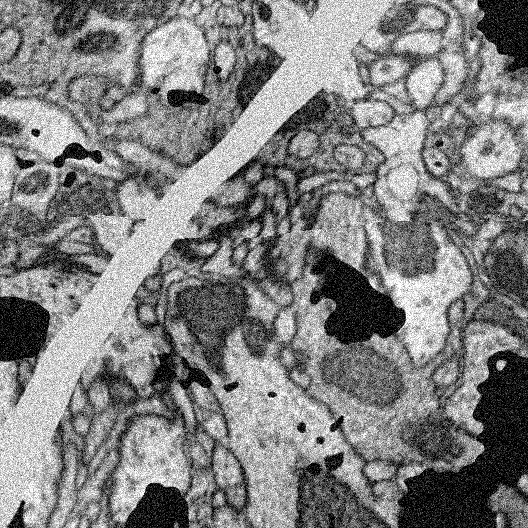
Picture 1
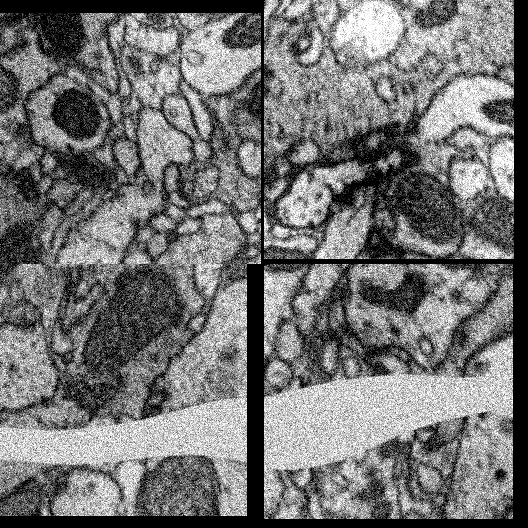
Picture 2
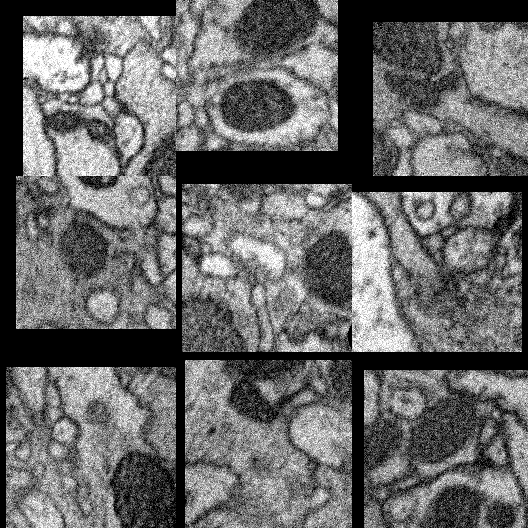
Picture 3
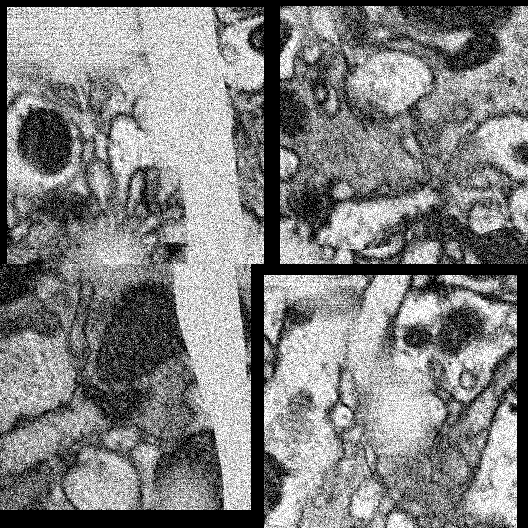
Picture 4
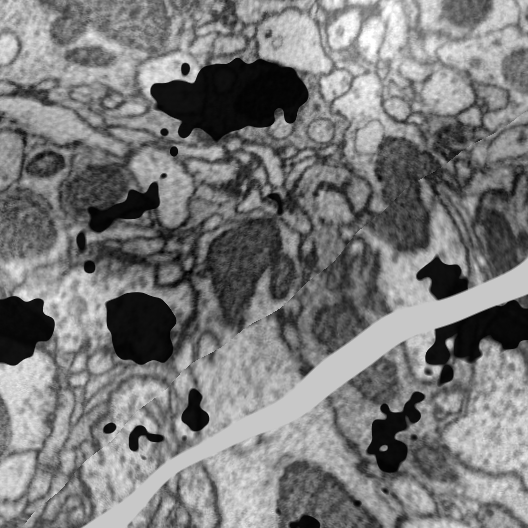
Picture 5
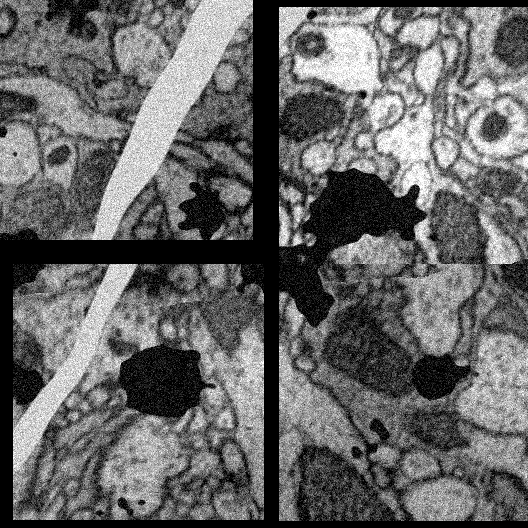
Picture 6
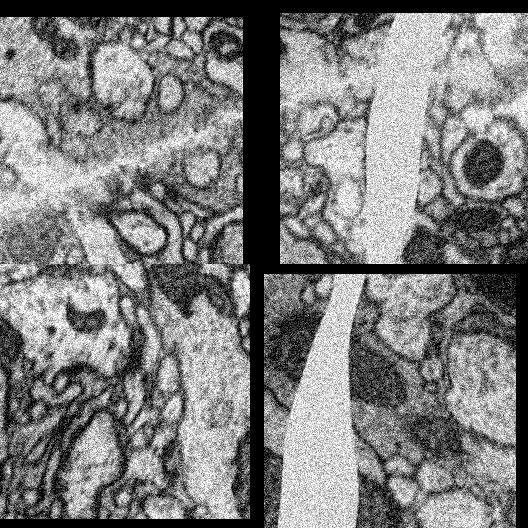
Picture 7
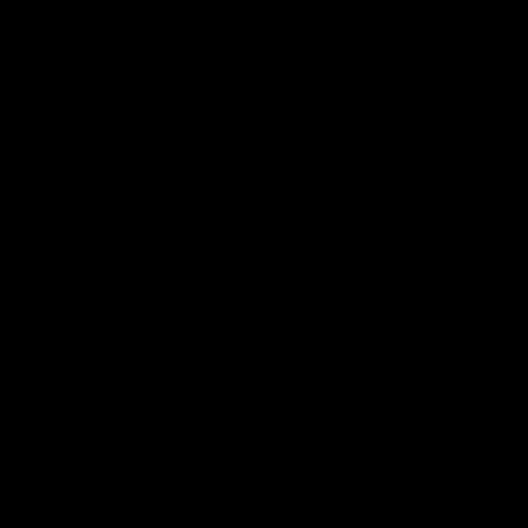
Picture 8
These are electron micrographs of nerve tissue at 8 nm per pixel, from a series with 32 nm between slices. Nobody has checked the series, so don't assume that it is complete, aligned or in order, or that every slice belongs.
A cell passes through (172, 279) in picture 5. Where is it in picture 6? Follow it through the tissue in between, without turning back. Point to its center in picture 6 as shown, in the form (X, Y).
(167, 328)

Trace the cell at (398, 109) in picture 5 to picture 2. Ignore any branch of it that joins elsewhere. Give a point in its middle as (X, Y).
(127, 153)

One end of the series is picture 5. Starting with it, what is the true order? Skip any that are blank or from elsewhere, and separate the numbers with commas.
5, 1, 6, 7, 2, 4, 3

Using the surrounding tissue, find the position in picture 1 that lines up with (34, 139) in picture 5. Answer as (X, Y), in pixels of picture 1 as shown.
(27, 152)

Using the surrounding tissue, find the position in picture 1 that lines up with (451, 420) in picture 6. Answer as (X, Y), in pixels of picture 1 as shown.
(444, 427)

